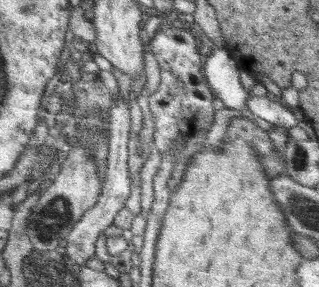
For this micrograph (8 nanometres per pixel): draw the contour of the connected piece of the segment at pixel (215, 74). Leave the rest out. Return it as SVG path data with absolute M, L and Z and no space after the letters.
M216 46L206 50L204 63L205 79L208 79L210 89L223 101L226 108L236 110L241 116L252 120L257 126L270 132L273 125L252 114L247 107L249 92L240 84L239 66L237 61L226 51L226 48Z

